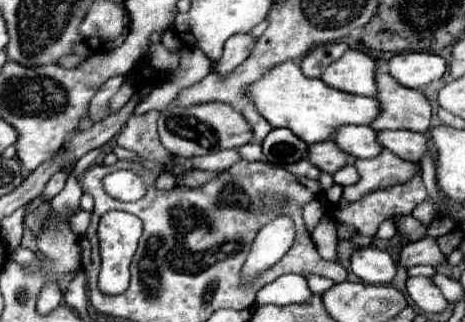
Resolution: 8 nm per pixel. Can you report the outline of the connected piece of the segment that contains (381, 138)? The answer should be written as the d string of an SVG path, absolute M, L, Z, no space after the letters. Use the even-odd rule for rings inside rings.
M382 130L378 132L378 144L390 148L396 156L408 162L418 162L428 150L428 138L410 130Z

